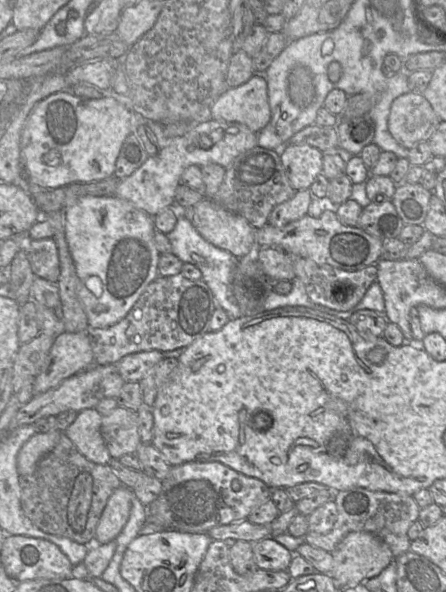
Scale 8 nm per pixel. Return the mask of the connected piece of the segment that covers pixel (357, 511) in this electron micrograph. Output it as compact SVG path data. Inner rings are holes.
M362 487L334 492L337 506L336 522L327 534L307 532L305 542L311 546L332 552L350 532L368 532L383 540L391 549L394 558L410 550L408 530L419 519L420 507L413 496L388 492L374 492Z

